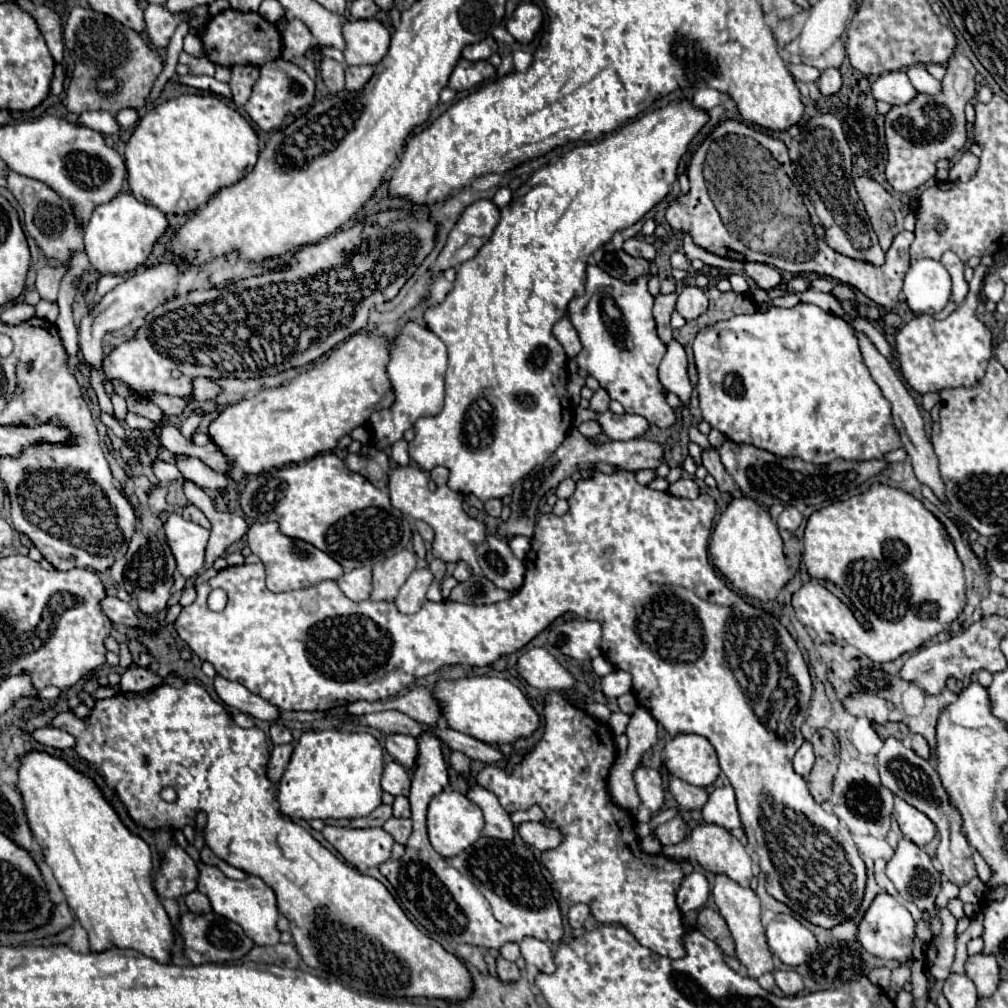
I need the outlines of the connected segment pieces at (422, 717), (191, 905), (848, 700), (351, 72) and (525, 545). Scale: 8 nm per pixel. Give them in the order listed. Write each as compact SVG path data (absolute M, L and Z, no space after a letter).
M422 686L410 690L404 696L392 698L392 700L388 700L384 704L390 706L389 710L394 709L398 710L398 712L404 712L410 718L414 718L418 722L424 722L424 724L430 724L430 726L438 724L438 720L440 720L438 702L432 700L432 692L428 688L422 688Z
M194 890L194 892L190 892L186 896L186 908L190 912L194 912L194 914L208 914L212 910L210 908L210 900L202 892L198 892L198 890Z
M858 692L858 694L850 694L842 700L842 706L848 714L852 716L866 716L872 722L888 722L888 714L894 710L892 704L888 704L888 700L878 698L874 694L866 694L866 692Z
M348 66L346 68L346 90L362 90L372 78L372 66Z
M514 536L508 544L510 544L510 550L514 552L514 556L520 560L524 560L526 552L530 550L530 538L526 538L526 536Z

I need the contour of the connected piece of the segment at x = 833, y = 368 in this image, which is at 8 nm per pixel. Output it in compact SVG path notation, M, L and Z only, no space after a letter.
M796 304L794 308L770 306L766 312L754 312L750 316L734 316L730 320L716 322L714 326L708 326L698 332L698 336L694 340L694 360L696 360L696 368L698 368L698 376L700 376L696 390L698 390L698 398L700 398L702 416L712 428L720 430L732 442L752 444L752 446L772 452L780 458L802 458L804 462L810 462L810 464L828 464L836 458L844 458L844 460L852 460L852 462L874 460L874 458L880 460L888 452L902 448L900 434L892 424L890 404L888 404L888 400L884 400L878 384L872 380L866 364L862 362L860 348L858 348L856 336L854 336L854 328L850 324L846 324L840 316L824 312L816 304Z

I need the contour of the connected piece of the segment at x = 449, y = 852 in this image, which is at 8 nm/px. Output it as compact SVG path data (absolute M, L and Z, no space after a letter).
M444 790L442 794L434 796L428 806L428 836L438 854L444 858L454 858L468 846L472 846L484 828L484 816L476 804L472 804L464 794L454 790Z

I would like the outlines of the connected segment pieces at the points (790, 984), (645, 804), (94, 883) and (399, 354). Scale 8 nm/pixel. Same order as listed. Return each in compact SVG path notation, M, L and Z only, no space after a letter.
M774 970L774 978L776 978L776 984L778 988L784 992L784 994L798 994L804 990L804 980L802 976L796 972L796 970Z
M640 766L634 770L634 782L640 796L636 820L650 822L650 818L664 806L664 784L658 770Z
M32 750L22 756L16 768L18 792L30 832L66 894L68 906L88 932L90 952L130 948L156 958L160 964L168 964L174 946L174 926L152 884L148 844L124 826L96 782L66 760Z
M408 322L404 326L404 330L394 340L388 362L388 376L396 394L396 402L388 410L374 412L368 422L372 430L372 444L376 448L388 450L394 442L402 440L404 432L410 430L418 418L436 416L442 410L446 362L446 346L432 330L422 328L416 322Z

